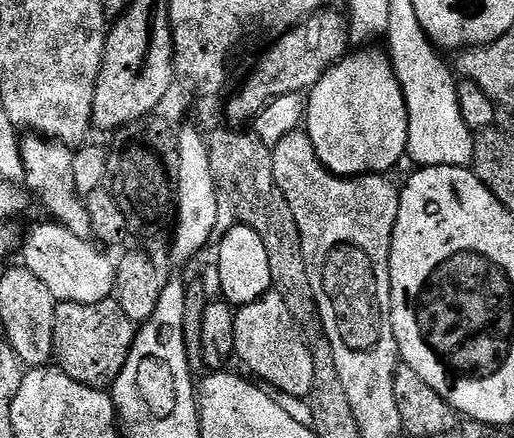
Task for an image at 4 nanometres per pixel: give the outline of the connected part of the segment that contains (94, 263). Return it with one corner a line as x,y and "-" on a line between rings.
57,223
38,225
30,234
25,234
24,244
20,249
21,264
48,291
52,291
55,302
71,301
72,303
100,303
114,293
114,274
112,261
109,261
90,241
72,235
64,226

